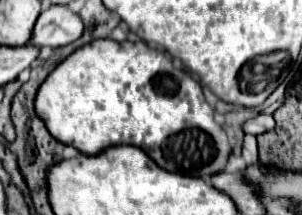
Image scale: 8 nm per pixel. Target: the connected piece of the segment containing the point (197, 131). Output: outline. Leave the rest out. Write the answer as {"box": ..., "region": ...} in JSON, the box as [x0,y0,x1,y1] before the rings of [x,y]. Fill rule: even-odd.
{"box":[36,39,232,181],"region":[[[98,39],[80,47],[40,85],[36,113],[44,119],[52,137],[64,145],[76,147],[84,155],[98,155],[106,151],[106,147],[122,143],[136,145],[162,169],[206,181],[226,167],[232,153],[226,131],[214,121],[214,109],[204,101],[202,87],[186,71],[174,67],[170,57],[162,51],[150,49],[144,41],[116,43],[112,39]]]}

